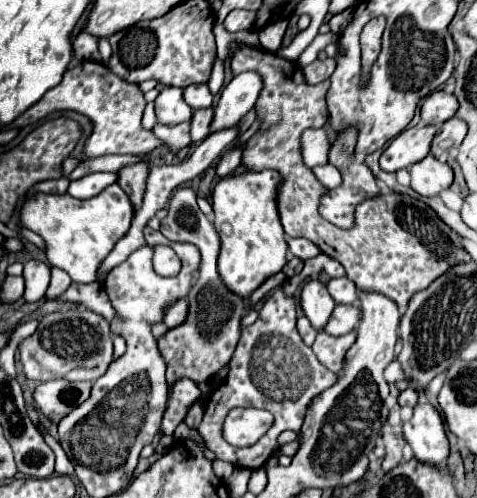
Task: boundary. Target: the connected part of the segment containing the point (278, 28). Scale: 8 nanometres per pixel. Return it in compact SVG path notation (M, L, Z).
M277 20L277 22L271 22L265 28L261 28L259 30L259 42L261 42L261 46L265 50L269 50L269 52L277 52L279 46L281 46L285 28L287 28L287 20Z

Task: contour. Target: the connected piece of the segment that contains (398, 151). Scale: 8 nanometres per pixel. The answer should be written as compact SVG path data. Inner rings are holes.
M415 126L403 130L381 154L381 168L385 172L397 172L401 168L411 168L415 162L423 160L429 154L431 140L437 132L437 126Z

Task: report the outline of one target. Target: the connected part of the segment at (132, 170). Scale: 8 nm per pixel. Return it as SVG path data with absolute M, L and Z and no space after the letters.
M135 162L131 166L123 166L123 170L117 172L117 176L119 176L117 184L129 194L135 210L141 208L141 200L143 200L143 192L145 192L145 180L147 180L147 168L151 168L149 162Z

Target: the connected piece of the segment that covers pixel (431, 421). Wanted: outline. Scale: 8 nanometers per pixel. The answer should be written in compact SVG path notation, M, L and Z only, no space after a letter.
M417 404L413 418L403 422L403 432L419 462L429 462L435 466L445 464L449 456L449 442L443 420L431 404Z

